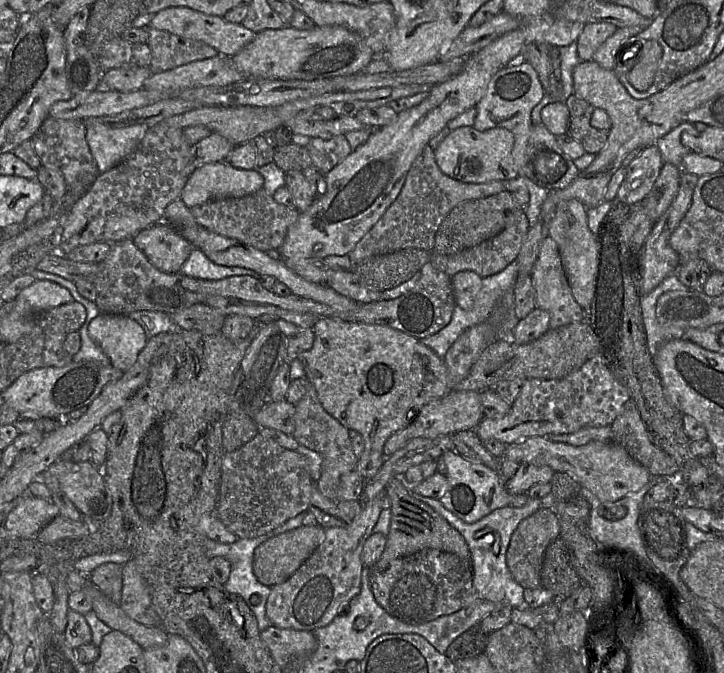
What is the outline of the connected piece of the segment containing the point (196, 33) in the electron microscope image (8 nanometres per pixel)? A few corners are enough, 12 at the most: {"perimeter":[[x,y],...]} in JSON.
{"perimeter":[[188,7],[148,26],[202,41],[232,57],[255,37],[243,24]]}

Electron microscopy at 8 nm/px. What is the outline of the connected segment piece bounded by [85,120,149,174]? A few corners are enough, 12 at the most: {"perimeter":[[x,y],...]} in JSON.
{"perimeter":[[86,121],[86,139],[105,173],[130,156],[147,125]]}

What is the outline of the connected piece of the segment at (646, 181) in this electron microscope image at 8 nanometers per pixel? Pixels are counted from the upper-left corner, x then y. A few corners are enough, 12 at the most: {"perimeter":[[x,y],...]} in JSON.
{"perimeter":[[656,144],[628,164],[616,200],[642,201],[663,164]]}

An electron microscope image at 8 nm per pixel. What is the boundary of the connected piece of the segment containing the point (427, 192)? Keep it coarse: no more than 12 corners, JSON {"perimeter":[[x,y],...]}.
{"perimeter":[[427,145],[396,200],[348,257],[431,252],[453,208],[505,181],[447,176]]}

